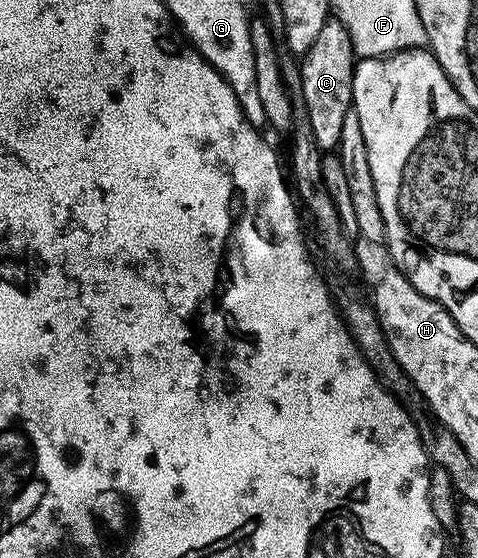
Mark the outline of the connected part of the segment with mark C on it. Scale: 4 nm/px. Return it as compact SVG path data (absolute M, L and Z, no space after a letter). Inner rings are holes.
M336 18L319 30L319 38L311 42L311 50L307 50L300 61L301 93L311 122L311 134L315 134L315 142L322 153L332 153L339 142L339 134L343 134L343 118L347 118L353 102L354 63L351 38Z

